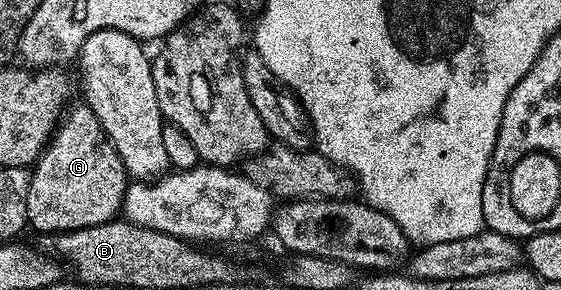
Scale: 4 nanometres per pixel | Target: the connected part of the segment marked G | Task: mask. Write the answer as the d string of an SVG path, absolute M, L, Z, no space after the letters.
M87 105L79 106L73 106L61 118L55 135L31 168L26 213L28 227L36 233L63 233L110 223L124 206L124 193L130 182L128 172L98 117Z

